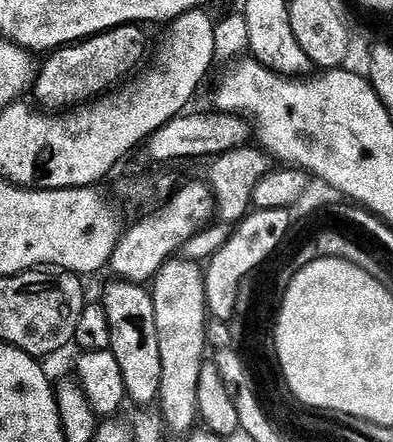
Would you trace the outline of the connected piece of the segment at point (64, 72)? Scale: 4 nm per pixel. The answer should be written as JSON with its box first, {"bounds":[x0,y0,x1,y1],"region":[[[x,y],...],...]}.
{"bounds":[31,24,147,112],"region":[[[131,24],[116,26],[115,29],[105,30],[95,37],[84,38],[68,43],[56,50],[50,51],[44,58],[39,74],[34,77],[31,91],[33,90],[36,100],[43,106],[51,109],[48,111],[59,112],[61,108],[73,106],[79,102],[80,104],[90,101],[93,97],[109,89],[114,82],[119,81],[123,76],[127,75],[143,58],[147,40],[144,30],[140,25]]]}

